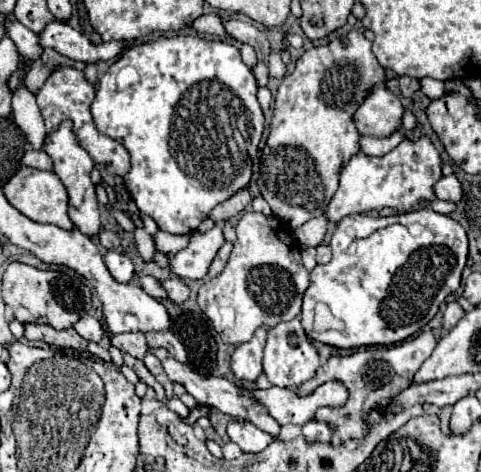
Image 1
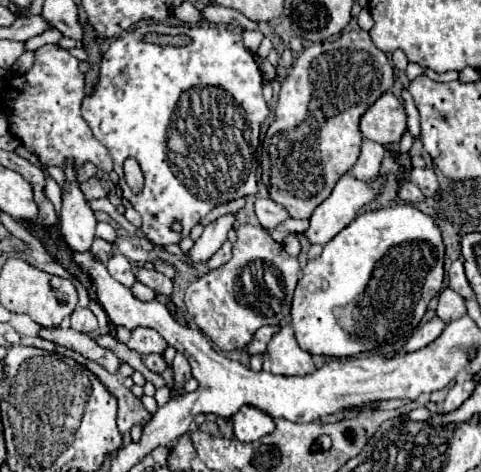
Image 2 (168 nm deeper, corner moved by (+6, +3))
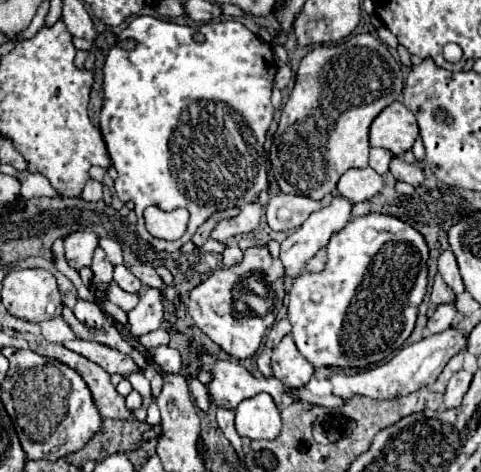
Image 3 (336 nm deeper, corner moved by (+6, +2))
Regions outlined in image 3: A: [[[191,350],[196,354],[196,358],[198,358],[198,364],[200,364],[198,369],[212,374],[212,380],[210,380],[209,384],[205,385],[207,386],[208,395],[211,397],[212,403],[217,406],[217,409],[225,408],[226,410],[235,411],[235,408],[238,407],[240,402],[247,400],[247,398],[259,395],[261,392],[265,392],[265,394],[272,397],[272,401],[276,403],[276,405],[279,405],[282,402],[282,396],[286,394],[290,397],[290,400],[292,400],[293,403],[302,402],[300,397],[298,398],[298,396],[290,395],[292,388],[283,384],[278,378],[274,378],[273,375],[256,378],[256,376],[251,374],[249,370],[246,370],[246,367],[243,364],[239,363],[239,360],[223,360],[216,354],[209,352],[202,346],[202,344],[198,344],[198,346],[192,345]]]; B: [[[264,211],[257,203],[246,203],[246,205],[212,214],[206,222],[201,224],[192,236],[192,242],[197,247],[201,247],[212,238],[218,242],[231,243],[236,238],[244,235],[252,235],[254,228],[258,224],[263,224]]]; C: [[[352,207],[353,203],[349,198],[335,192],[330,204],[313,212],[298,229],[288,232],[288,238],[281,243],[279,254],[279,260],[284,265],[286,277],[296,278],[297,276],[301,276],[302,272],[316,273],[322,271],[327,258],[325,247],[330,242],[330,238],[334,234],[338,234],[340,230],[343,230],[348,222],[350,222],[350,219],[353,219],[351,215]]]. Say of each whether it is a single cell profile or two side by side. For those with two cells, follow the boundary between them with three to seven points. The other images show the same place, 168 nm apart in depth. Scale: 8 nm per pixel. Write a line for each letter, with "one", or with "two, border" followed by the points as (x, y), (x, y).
A: one
B: two, border (240, 208), (235, 215), (222, 219), (210, 231), (209, 237)
C: two, border (324, 249), (321, 248), (303, 266), (302, 271)

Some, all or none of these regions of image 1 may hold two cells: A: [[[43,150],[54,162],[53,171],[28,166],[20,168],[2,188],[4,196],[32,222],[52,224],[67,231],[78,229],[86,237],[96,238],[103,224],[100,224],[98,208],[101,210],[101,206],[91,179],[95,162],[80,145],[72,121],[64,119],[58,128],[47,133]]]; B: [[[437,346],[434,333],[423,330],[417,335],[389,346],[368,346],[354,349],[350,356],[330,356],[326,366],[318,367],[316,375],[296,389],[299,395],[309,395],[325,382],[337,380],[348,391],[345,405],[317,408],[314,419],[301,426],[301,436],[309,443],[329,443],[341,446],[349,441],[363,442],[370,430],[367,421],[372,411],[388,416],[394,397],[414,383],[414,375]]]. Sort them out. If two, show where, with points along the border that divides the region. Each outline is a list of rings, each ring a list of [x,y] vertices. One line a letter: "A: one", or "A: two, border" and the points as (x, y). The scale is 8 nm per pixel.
A: two, border (52, 171), (58, 176), (65, 187), (68, 197), (68, 215), (77, 228)
B: two, border (312, 420), (323, 421), (331, 430), (329, 442)

